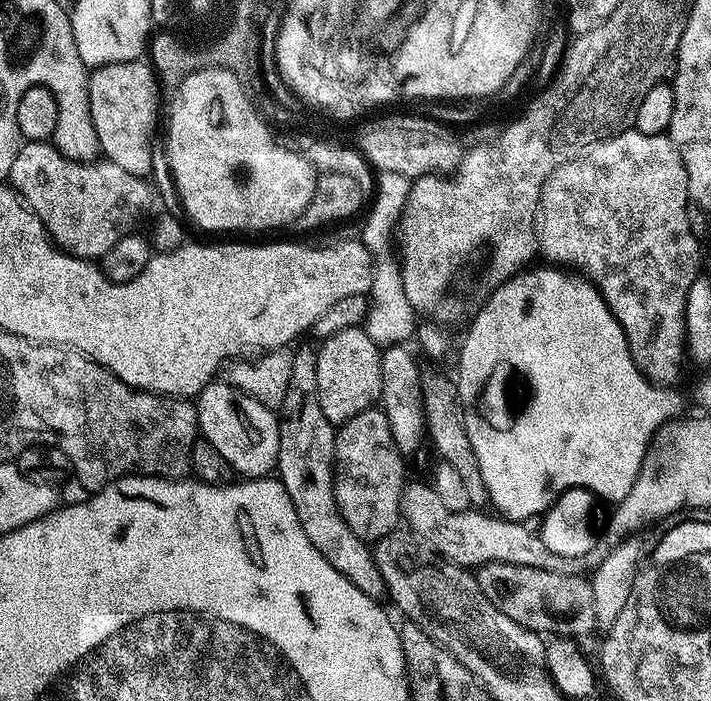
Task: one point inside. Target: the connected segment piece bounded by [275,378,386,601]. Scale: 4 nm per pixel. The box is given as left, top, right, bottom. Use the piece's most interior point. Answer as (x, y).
(305, 464)

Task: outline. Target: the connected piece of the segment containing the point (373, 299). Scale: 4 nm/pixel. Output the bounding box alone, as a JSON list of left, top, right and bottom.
[362,172,418,349]

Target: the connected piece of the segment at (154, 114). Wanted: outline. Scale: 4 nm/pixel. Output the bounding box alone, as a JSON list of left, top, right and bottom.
[88,59,162,176]

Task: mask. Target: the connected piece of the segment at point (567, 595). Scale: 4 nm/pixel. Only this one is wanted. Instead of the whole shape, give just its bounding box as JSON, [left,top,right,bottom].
[476,562,596,638]

